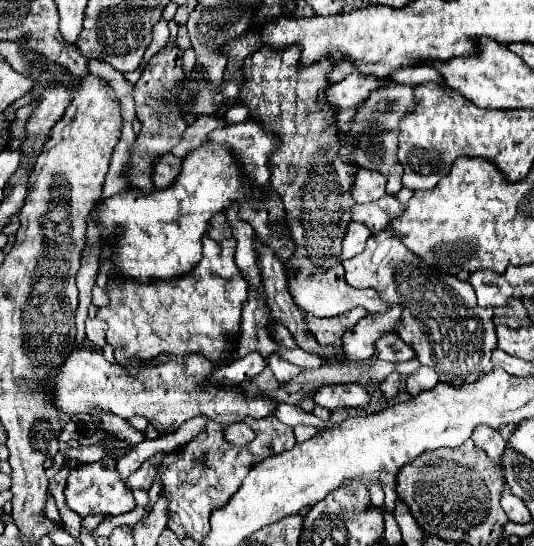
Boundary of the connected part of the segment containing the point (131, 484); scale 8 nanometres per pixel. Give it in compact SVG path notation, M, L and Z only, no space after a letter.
M154 457L144 461L142 467L126 481L128 489L134 491L134 489L150 489L152 487L152 481L154 481Z

